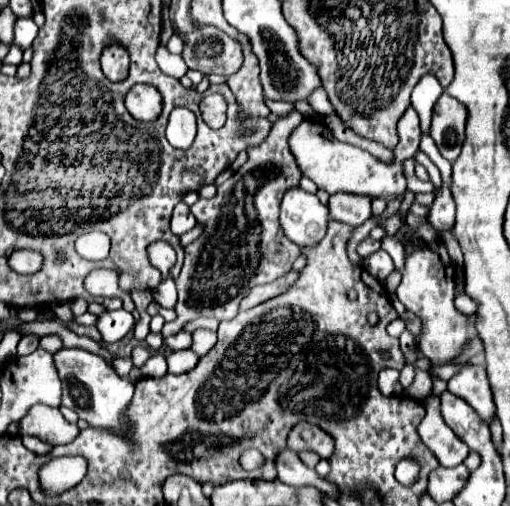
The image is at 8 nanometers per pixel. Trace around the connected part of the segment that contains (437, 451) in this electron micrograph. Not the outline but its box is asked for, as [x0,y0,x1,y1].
[418,395,468,467]

